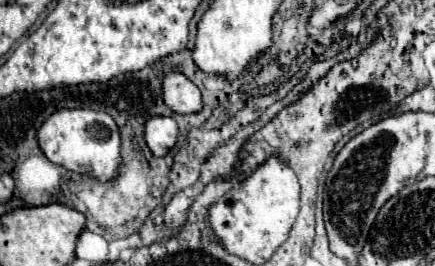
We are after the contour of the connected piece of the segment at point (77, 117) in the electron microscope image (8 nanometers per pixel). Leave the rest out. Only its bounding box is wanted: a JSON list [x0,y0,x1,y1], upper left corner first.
[38,109,122,183]

